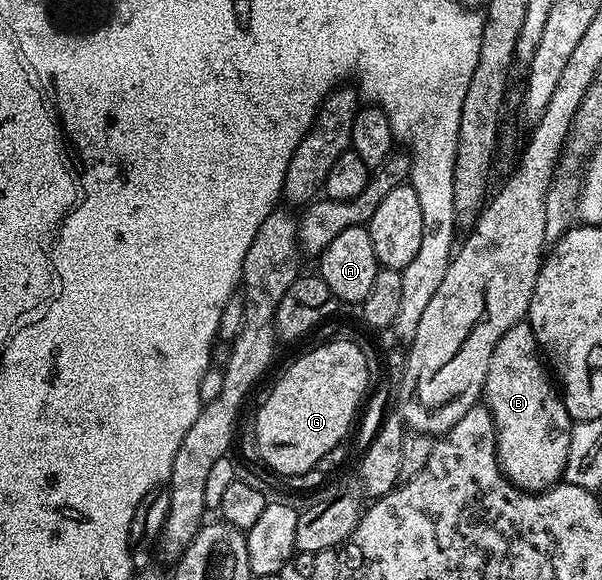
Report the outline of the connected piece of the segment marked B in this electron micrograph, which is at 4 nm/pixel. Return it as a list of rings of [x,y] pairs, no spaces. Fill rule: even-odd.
[[[524,320],[513,324],[513,328],[497,340],[497,348],[493,348],[483,398],[495,421],[499,467],[520,490],[538,492],[563,478],[573,423],[560,391],[553,382],[551,387],[550,381],[531,323]]]

